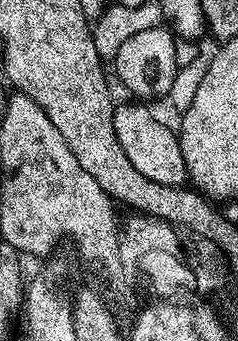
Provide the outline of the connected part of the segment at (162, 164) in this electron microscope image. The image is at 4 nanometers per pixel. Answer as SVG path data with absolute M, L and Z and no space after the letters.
M140 101L124 103L113 110L114 133L122 145L122 153L130 159L130 165L142 173L150 181L158 181L158 185L179 187L188 179L188 170L182 157L180 141L175 130L172 131L151 111L151 106Z

